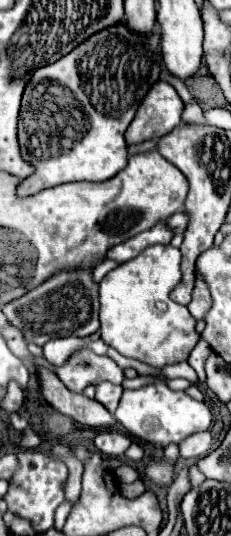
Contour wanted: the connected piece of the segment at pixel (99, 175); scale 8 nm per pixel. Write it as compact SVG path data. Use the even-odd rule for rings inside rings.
M118 24L94 34L58 62L38 68L24 90L18 118L20 154L28 164L34 166L34 174L18 184L18 196L28 198L40 190L66 182L104 182L116 176L128 162L124 132L132 122L142 98L160 78L160 62L162 56L158 34L140 36L130 32L126 24Z

